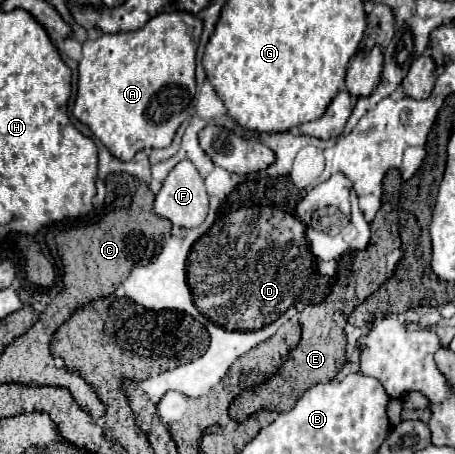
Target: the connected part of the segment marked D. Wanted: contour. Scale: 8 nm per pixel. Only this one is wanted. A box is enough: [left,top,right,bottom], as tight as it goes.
[188,207,314,331]

